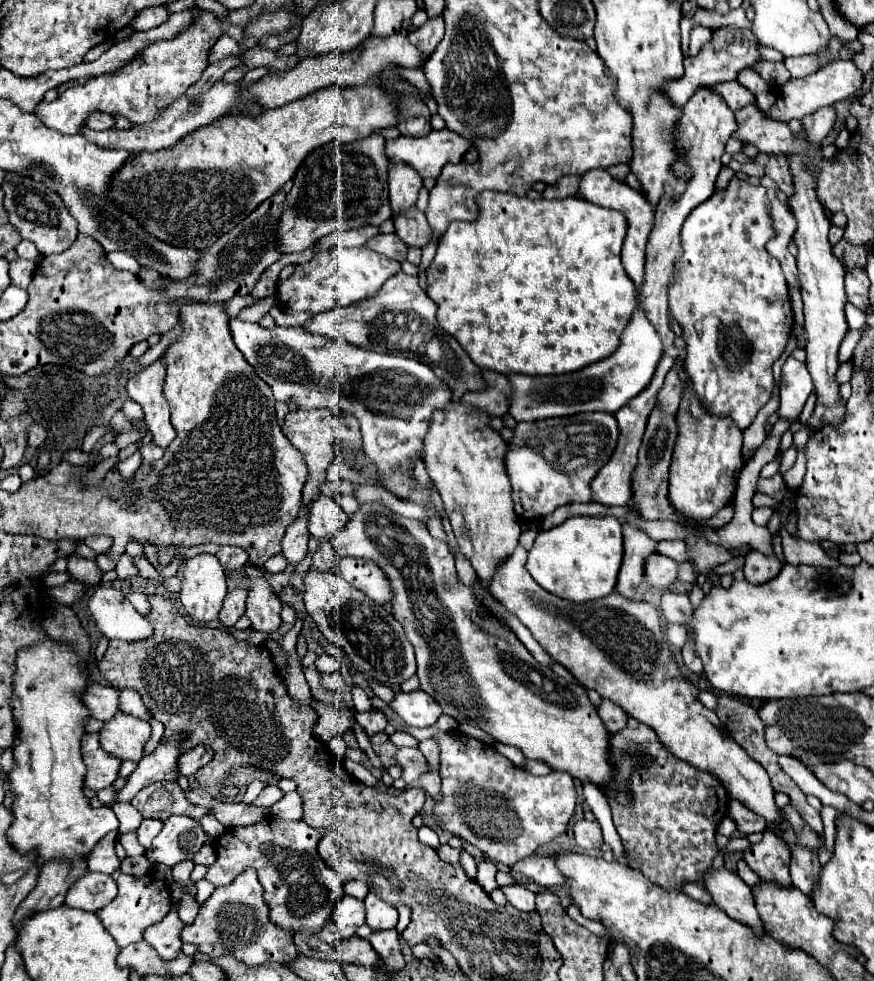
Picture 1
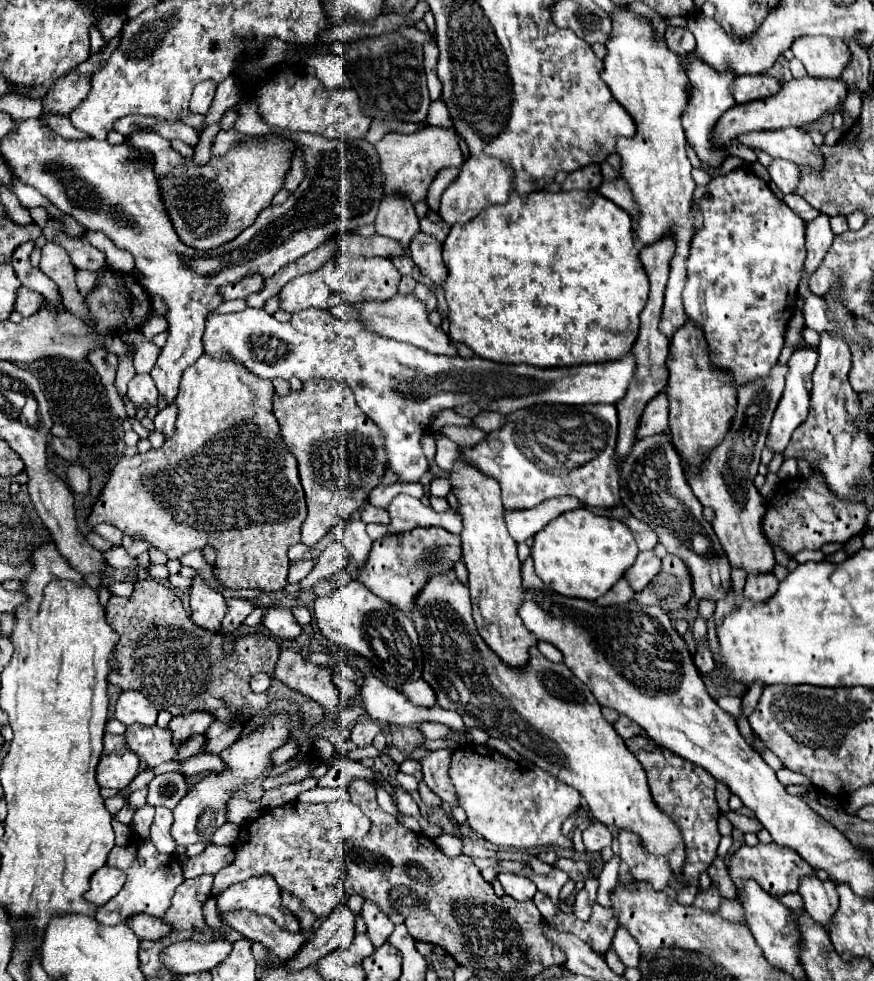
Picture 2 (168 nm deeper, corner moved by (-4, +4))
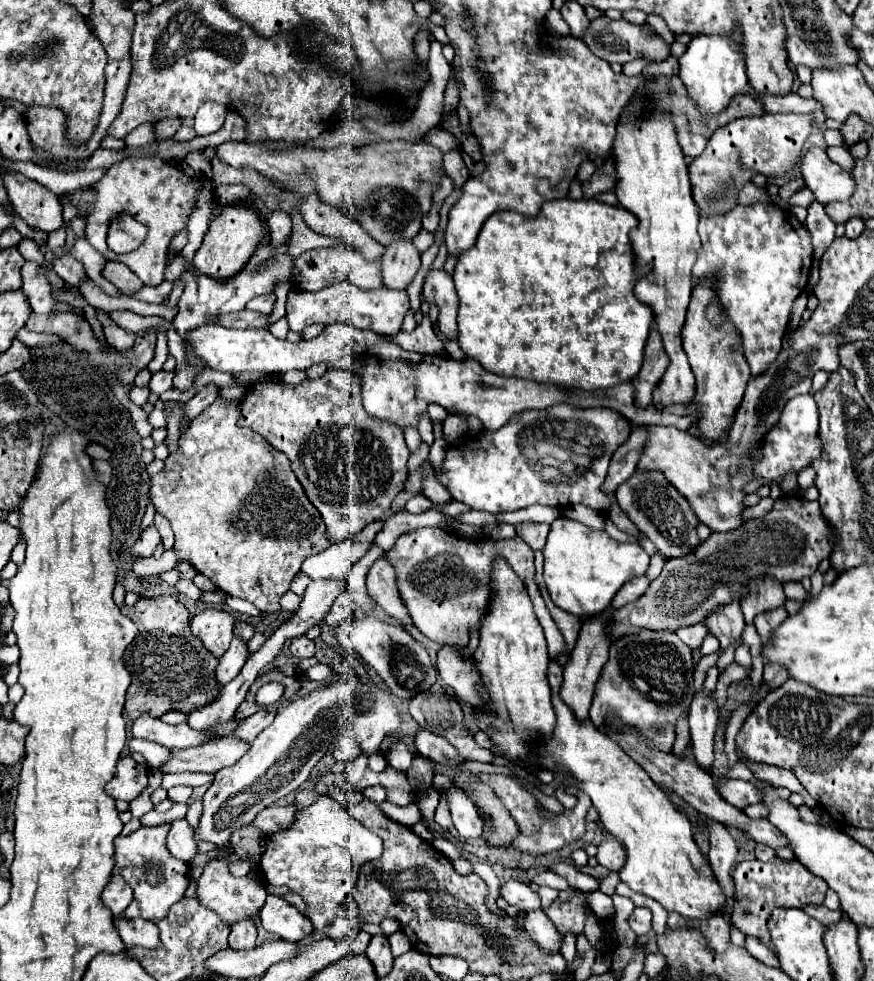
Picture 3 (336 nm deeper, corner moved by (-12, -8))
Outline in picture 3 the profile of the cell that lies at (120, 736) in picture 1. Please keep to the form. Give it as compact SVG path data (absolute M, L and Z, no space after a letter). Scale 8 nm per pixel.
M220 736L192 748L182 748L182 750L174 748L170 750L168 762L160 766L160 772L178 774L178 772L194 772L194 770L212 770L214 774L220 768L236 764L236 760L240 760L240 756L244 756L248 748L250 748L248 744L232 736L230 738Z

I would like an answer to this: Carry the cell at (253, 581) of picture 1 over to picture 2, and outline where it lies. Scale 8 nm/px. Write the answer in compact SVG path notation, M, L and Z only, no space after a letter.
M266 608L262 624L282 640L296 640L302 632L300 624L296 622L296 618L288 608Z

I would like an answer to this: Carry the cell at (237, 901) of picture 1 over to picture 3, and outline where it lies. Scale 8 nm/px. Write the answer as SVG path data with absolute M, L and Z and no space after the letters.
M274 894L266 898L266 904L260 910L260 922L266 932L290 942L300 942L314 930L312 922L306 916L302 916L284 898Z

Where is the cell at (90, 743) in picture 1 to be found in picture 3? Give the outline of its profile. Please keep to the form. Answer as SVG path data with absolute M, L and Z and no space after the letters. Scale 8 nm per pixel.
M122 754L116 768L116 776L106 784L106 794L114 800L132 802L146 788L148 768L134 762L130 754Z

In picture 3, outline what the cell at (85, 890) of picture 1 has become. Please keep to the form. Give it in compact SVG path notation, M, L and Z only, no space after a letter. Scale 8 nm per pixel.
M112 876L108 886L102 892L102 902L118 918L132 902L132 888L120 876Z

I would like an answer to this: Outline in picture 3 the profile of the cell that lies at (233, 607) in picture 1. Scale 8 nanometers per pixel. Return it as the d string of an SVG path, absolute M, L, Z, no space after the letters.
M234 636L232 638L232 644L230 648L224 652L224 656L220 658L220 664L216 668L216 680L224 686L228 684L236 674L240 674L242 666L246 664L250 656L250 650L248 650L248 642L240 636Z

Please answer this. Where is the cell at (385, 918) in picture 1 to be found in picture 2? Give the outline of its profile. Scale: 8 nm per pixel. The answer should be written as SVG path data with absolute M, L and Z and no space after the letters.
M364 902L360 916L362 916L362 920L366 922L366 936L370 938L370 942L374 944L374 948L382 946L382 944L388 940L394 924L388 920L388 916L386 916L380 908L378 908L376 904L372 904L372 902Z

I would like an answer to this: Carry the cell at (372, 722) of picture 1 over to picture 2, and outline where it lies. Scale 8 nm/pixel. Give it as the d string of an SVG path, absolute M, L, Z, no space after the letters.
M360 720L354 728L352 728L352 742L358 746L358 748L364 748L368 744L372 744L372 738L380 732L380 726L374 722L374 720Z

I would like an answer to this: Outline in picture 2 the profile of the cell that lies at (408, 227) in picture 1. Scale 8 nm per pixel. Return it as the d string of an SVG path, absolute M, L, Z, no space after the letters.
M418 232L414 236L408 252L424 276L428 276L436 286L444 284L448 272L442 262L442 244L434 236Z

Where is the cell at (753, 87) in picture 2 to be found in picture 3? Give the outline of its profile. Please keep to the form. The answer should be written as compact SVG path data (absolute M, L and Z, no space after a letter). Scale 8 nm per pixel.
M790 92L790 94L784 94L784 96L770 96L770 94L756 94L764 112L784 112L784 114L790 114L790 112L796 112L796 114L808 114L812 112L816 122L824 122L826 116L820 108L820 104L810 98L802 98L798 96L796 92Z

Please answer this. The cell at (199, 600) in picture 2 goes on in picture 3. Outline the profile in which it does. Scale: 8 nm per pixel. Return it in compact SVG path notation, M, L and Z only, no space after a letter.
M210 608L192 618L194 636L198 636L204 642L204 646L218 658L228 650L232 630L234 630L232 614L216 608Z

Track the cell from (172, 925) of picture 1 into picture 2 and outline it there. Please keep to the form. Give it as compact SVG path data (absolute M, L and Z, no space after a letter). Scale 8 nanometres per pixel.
M132 916L128 926L134 930L138 938L148 938L148 940L160 940L160 936L166 936L170 932L170 926L162 922L162 918L154 916Z

